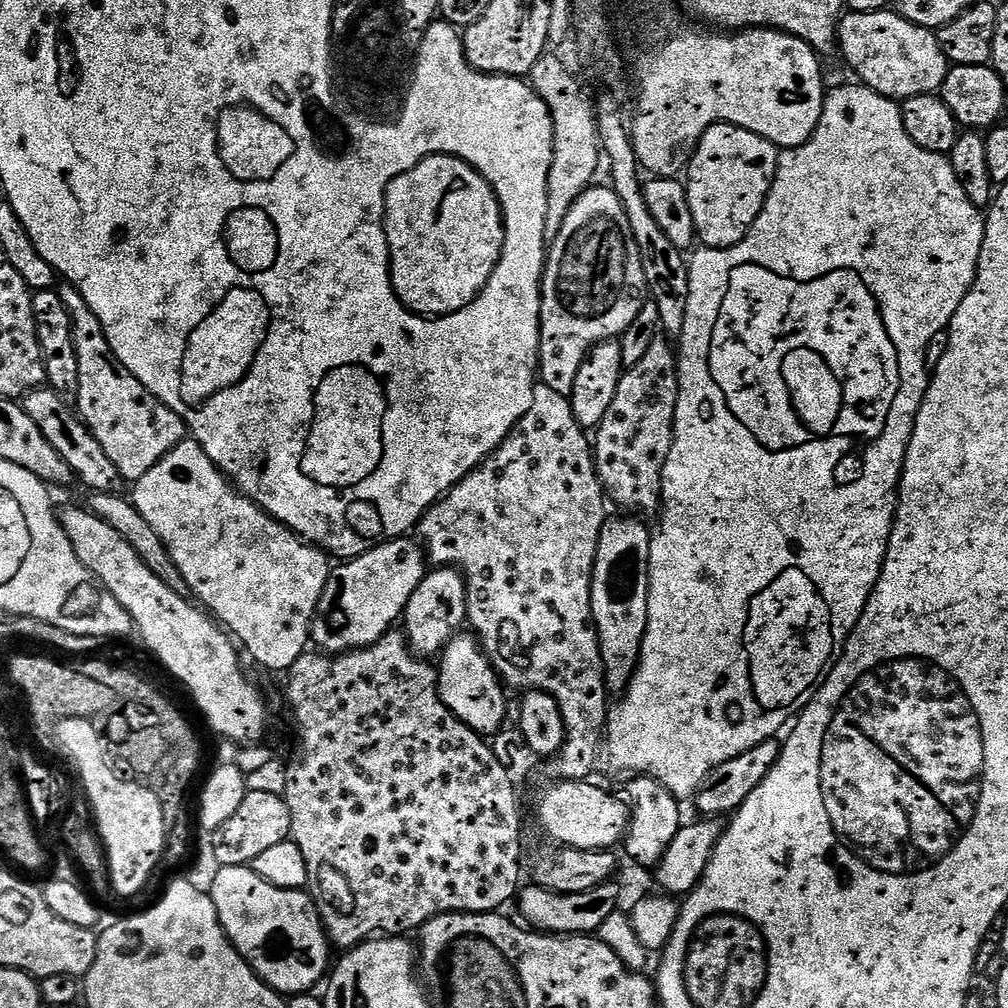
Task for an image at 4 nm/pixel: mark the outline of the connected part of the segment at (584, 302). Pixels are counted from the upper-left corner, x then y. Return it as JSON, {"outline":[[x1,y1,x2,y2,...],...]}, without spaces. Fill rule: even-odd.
{"outline":[[589,186,585,189,583,194,570,207,569,213,566,214,561,229,558,231,558,236,550,241,550,247,547,249,544,261,544,283,540,285,540,362,538,376,543,384,550,386,550,390,558,390,558,394,567,397,572,395,572,387,574,386,574,378,578,374,578,366,582,366,582,362,588,356,588,351,595,344,601,344,604,340,615,340,622,335,630,326,630,322,634,322,634,318,638,318,638,310,642,310,642,306,646,303,642,258,639,257,639,248,635,245,634,234,630,230,630,223,627,221,622,202,619,201,618,194,611,187,596,187]]}

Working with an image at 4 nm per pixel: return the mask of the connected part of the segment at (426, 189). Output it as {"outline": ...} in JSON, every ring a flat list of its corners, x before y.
{"outline":[[430,155,418,165,411,167,405,174,396,175,387,187,384,198,384,233,387,234,387,248,389,268,391,270,392,289,396,297,417,315,429,318,447,316,450,313,460,312,477,297,477,294,485,288,486,282,492,274,497,262,500,260,502,246,504,245,504,222,501,214,500,203,493,192,493,188,476,168,469,166,462,159,450,155]]}

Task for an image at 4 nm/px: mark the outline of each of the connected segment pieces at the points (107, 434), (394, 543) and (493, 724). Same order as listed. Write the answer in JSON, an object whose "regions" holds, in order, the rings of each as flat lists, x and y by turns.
{"regions":[[[64,282,58,291,62,302,66,302,66,314,70,314,74,334,74,350,78,350,78,390,74,407,94,438,98,438,98,446,106,450,106,458,118,466,121,481,141,480,149,470,158,466,158,462,162,462,162,458,166,458,166,454,170,454,170,450,174,450,174,446,185,440,189,435,188,426,181,416,122,366,106,338,106,330,102,330,102,322,98,322,98,314,86,306,86,298,82,298,77,288]],[[397,538,385,540,384,543,376,545,369,552,360,556,353,556,331,569,328,581,322,590,322,598,318,598,316,613,312,619,311,643,319,651,325,654,339,654,342,652,353,652,356,648,365,648,374,642,378,642,386,633,393,631,392,624,401,619,404,608,410,602,410,594,418,590,422,578,426,575,426,552,415,539]],[[457,634,448,641,444,651,438,660,438,683,440,685,440,697,442,702,450,711,458,717,466,726,470,726,475,732,479,732,485,738,492,738,492,735,504,724,504,715,508,712,508,700,504,697,505,685,495,668,490,663,490,658,480,647,480,641,475,635]]]}

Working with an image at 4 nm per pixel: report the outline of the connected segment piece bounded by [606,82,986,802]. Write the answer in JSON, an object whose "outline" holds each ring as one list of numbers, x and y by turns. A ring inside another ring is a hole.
{"outline":[[859,82,840,84,837,88,829,87,822,106,822,118,811,138,802,146,785,148,780,152,776,177,770,186,770,194,766,198,762,214,758,214,758,218,754,222,754,226,750,226,746,238,742,238,742,242,738,242,732,248,697,247,691,253,693,256,690,256,687,261,689,301,686,302,685,325,682,326,682,332,678,337,680,393,676,403,674,438,670,446,670,454,666,458,666,466,662,470,662,482,660,483,661,505,658,509,660,525,655,525,650,542,646,634,640,651,640,664,628,687,622,693,620,699,624,700,618,701,617,704,615,701,611,705,606,729,606,760,608,756,609,762,618,771,628,772,624,774,649,776,662,782,662,786,666,786,666,790,670,790,670,794,674,794,681,802,687,801,687,796,688,799,695,797,696,789,700,787,706,774,710,774,710,770,714,770,714,766,718,766,722,762,730,762,730,758,738,758,738,754,746,754,746,750,758,746,758,742,773,739,777,735,776,731,784,723,787,725,806,707,810,698,814,698,818,686,822,686,822,682,826,682,826,674,832,672,836,659,840,656,840,651,844,649,844,643,848,641,848,636,854,630,874,586,880,580,880,571,888,549,888,539,892,533,892,523,896,520,900,473,904,470,904,459,914,430,914,421,916,421,916,415,924,401,930,379,930,372,926,367,926,346,930,346,930,338,934,338,934,334,945,331,952,323,958,306,962,306,962,298,966,298,976,277,976,267,978,258,982,254,982,242,984,241,985,213,976,208,974,202,970,202,970,198,966,198,966,190,962,190,962,186,958,186,958,177,954,175,951,159,942,152,922,150,922,146,918,146,918,142,914,142,914,138,910,138,910,134,906,134,900,109,901,105,897,101,878,94,874,89,867,88,866,85]]}

